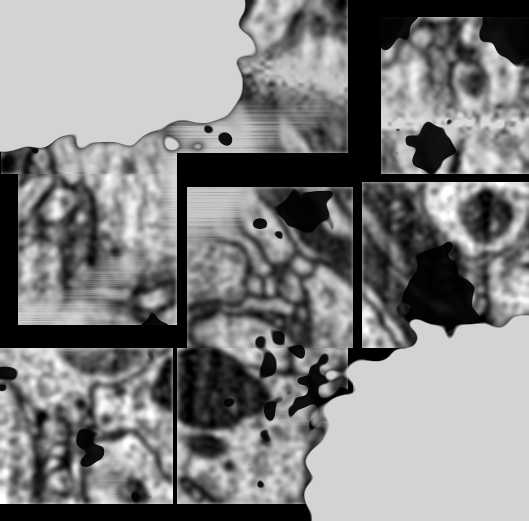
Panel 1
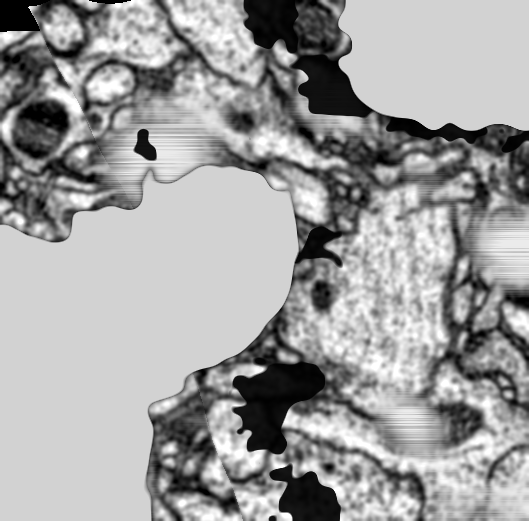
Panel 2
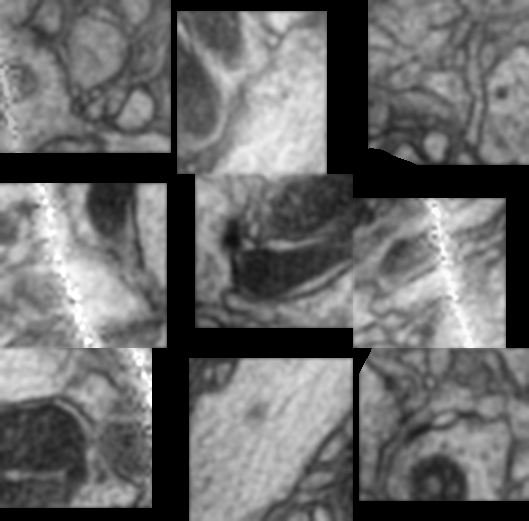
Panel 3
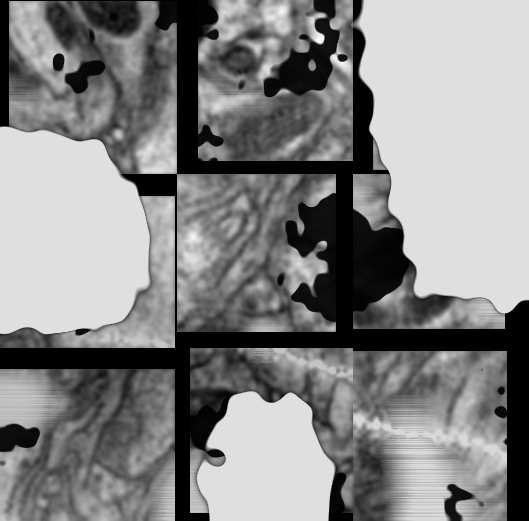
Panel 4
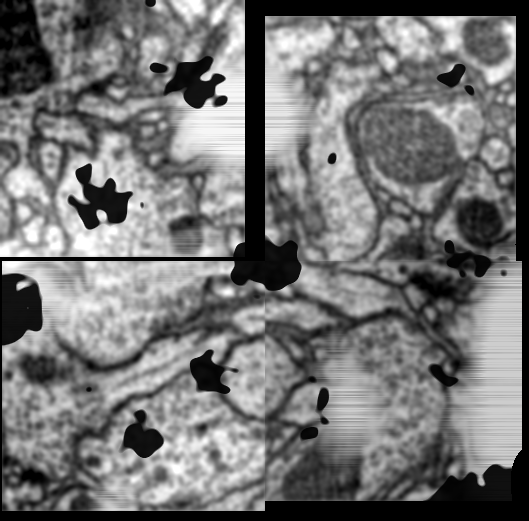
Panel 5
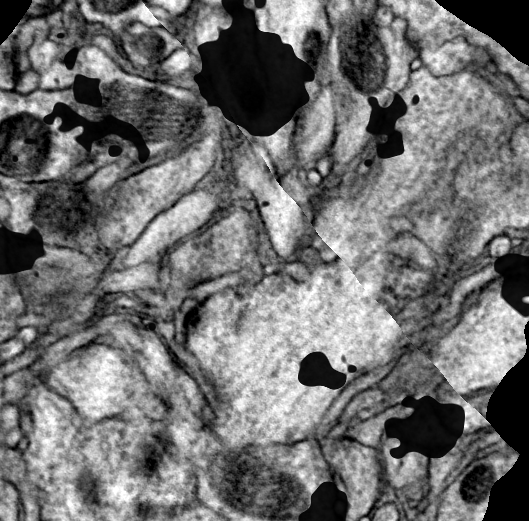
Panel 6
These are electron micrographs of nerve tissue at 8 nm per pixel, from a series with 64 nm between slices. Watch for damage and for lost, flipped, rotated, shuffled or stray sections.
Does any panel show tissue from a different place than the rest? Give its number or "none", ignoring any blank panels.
none

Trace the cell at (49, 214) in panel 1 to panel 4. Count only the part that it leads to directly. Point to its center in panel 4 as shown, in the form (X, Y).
(52, 486)

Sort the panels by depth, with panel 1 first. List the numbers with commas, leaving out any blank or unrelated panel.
1, 3, 4, 6, 2, 5

